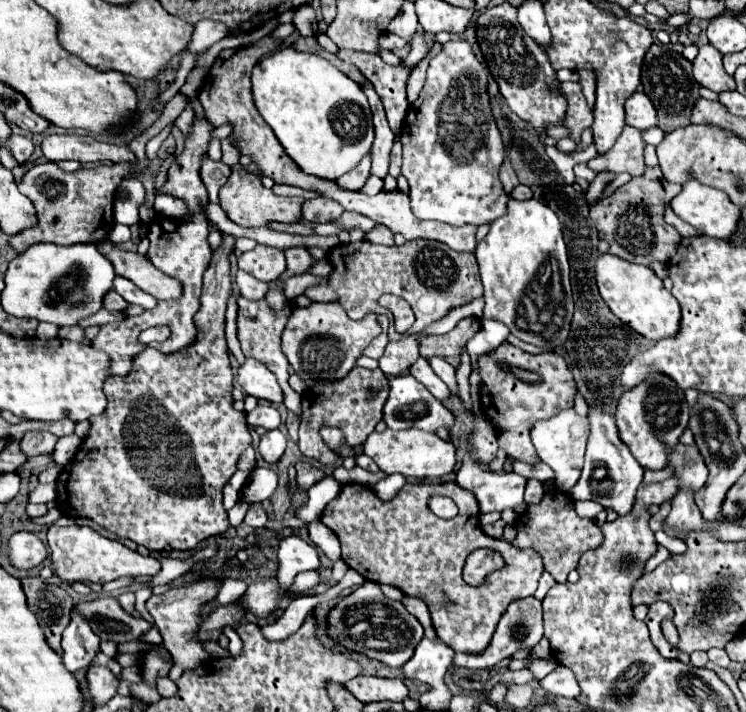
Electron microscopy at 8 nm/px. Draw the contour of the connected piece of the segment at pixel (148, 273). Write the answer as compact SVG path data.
M104 240L98 246L98 250L112 262L114 272L118 276L132 280L140 290L154 296L156 300L180 298L180 294L182 294L180 282L176 282L174 278L170 278L166 274L160 274L160 270L156 270L152 266L152 262L148 262L146 256L140 256L138 252L128 252L128 250L116 248L110 240Z

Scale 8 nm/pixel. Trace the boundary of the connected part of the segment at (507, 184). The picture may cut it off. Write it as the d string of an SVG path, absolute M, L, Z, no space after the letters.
M504 160L504 164L502 164L502 168L500 168L500 180L502 180L502 184L504 184L504 190L506 192L510 192L512 188L516 188L520 182L518 182L518 178L516 178L516 172L514 172L514 168L510 166L510 162L508 160Z

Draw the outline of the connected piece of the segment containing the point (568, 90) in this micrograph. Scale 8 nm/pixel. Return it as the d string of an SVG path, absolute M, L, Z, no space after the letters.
M562 82L562 92L568 100L568 112L564 126L570 128L570 138L580 144L580 134L590 128L593 123L593 111L588 108L586 98L582 94L582 86L576 82Z

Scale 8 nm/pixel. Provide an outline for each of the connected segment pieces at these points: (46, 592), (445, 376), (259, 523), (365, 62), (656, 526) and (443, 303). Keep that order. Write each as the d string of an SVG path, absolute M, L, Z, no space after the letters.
M20 578L28 598L28 608L36 612L38 622L46 634L46 642L62 656L60 640L62 632L70 622L70 610L74 606L68 590L56 584L48 584L36 578Z
M432 358L430 366L446 382L446 386L450 388L450 392L460 398L460 394L458 394L458 382L456 382L456 370L446 360L442 360L442 358Z
M260 502L250 504L250 508L248 508L248 512L246 512L246 518L244 518L244 524L252 526L252 528L264 528L266 520L268 520L268 516L266 516L264 506L262 506Z
M338 50L338 58L350 62L360 68L360 72L372 82L376 94L380 96L390 128L398 132L404 122L404 114L408 112L406 102L406 84L412 68L406 68L404 60L392 66L386 64L378 54L360 54L354 50Z
M664 502L662 506L660 506L660 510L650 518L650 528L654 530L662 530L662 523L664 522L664 518L668 516L668 512L670 512L670 502Z
M368 240L340 244L328 252L328 262L332 272L320 284L306 288L306 298L312 302L338 300L346 308L348 316L358 320L368 312L376 312L378 306L374 304L382 294L396 294L404 298L416 314L410 334L422 332L428 324L440 320L452 308L482 298L476 256L454 252L446 244L434 240L412 240L404 246L380 246Z

